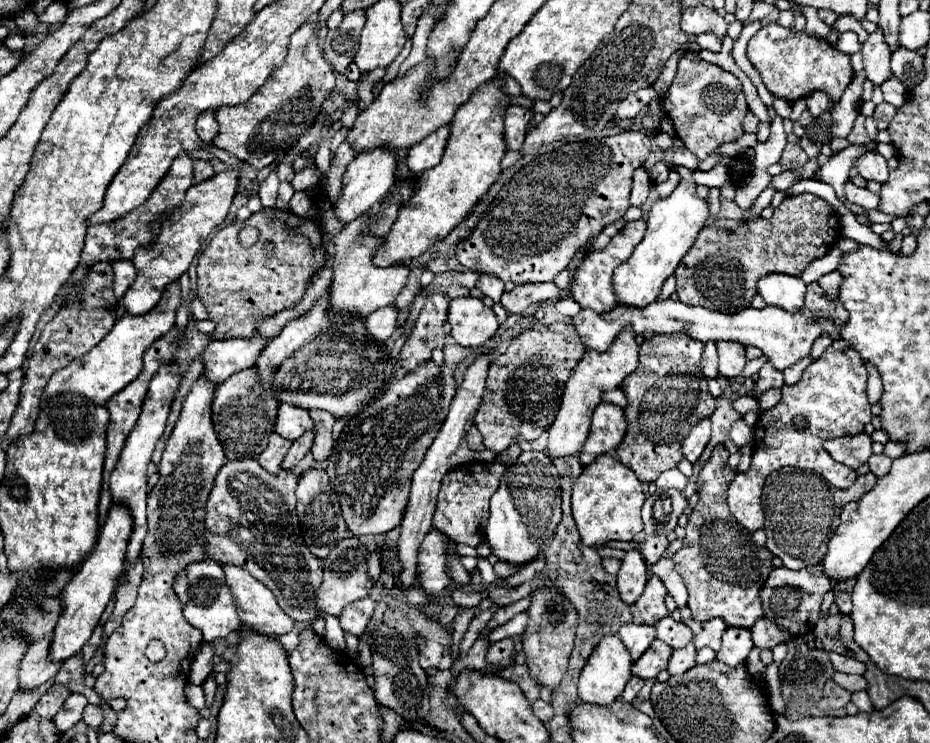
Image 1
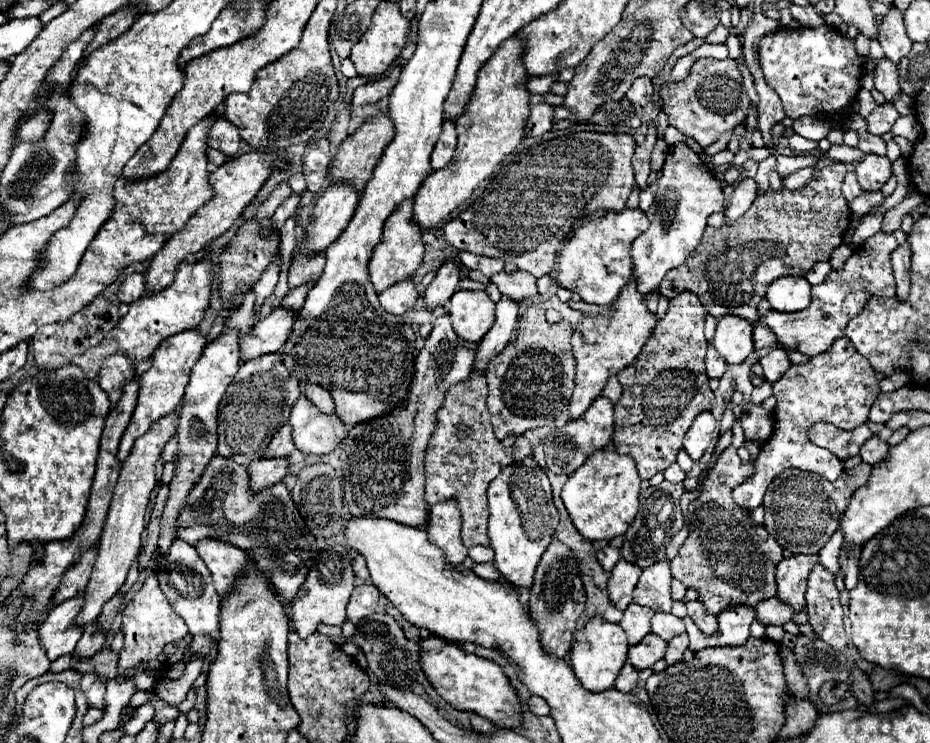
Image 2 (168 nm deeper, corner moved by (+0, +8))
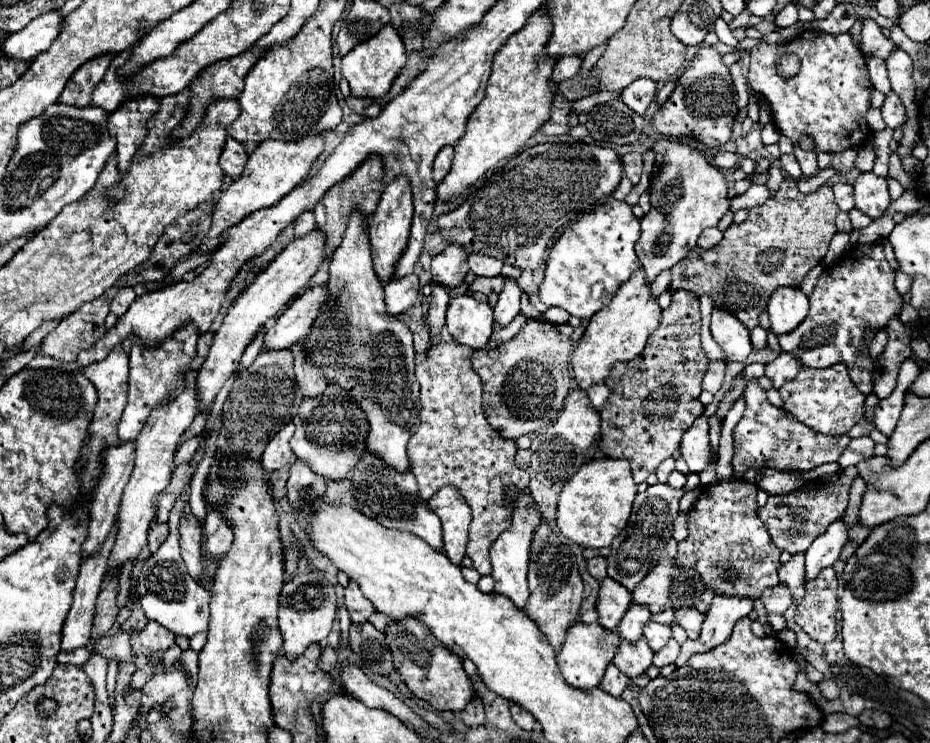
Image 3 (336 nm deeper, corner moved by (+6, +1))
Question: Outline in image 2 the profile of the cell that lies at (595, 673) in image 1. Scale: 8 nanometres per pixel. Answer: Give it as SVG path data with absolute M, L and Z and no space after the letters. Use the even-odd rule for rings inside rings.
M594 616L586 622L586 626L576 634L572 644L572 670L578 682L590 692L604 692L614 686L624 662L628 662L628 642L620 624L606 622L602 616Z

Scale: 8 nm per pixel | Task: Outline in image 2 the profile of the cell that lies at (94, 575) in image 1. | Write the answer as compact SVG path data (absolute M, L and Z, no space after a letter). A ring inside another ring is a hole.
M178 412L168 414L164 420L160 420L160 424L156 424L156 428L150 428L148 434L140 436L130 452L130 456L122 462L122 472L118 478L118 484L114 488L114 498L108 510L108 518L102 530L102 538L98 542L96 548L96 562L90 574L90 580L84 588L84 604L78 612L78 616L74 618L74 622L78 626L86 626L96 622L102 606L122 588L122 584L126 582L128 570L132 566L132 562L136 560L140 546L142 546L142 532L146 528L146 506L150 500L150 494L154 490L156 484L156 474L154 474L154 464L160 458L164 444L176 434L176 426L178 426Z

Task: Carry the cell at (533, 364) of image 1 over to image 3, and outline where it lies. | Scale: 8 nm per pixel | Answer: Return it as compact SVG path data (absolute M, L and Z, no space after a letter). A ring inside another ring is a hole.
M528 319L510 341L494 349L478 349L472 353L470 363L484 389L484 415L504 439L518 439L542 431L558 419L558 411L572 387L572 351L574 339L562 335L554 323Z

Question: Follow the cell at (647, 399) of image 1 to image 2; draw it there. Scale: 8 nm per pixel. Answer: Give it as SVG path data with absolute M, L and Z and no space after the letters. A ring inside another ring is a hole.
M682 292L680 296L670 300L670 308L666 316L656 324L652 336L644 344L640 356L624 370L618 372L618 382L624 392L618 404L614 406L614 436L612 442L618 454L630 456L636 462L638 474L642 480L650 480L654 474L664 472L670 464L676 462L676 454L682 448L682 436L688 432L694 418L716 404L716 396L708 386L708 376L704 370L706 358L706 336L704 336L704 318L706 312L700 300L692 292Z

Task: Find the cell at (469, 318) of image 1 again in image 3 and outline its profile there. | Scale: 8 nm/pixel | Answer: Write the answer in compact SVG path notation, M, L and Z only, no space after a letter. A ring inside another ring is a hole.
M470 295L450 301L446 311L446 329L454 341L472 349L486 347L494 327L494 311L488 303L480 303Z

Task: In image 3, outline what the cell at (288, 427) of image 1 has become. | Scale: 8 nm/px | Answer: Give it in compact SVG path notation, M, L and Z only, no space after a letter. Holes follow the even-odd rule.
M336 383L328 385L322 397L304 399L298 409L298 417L294 419L294 425L296 433L290 439L294 455L306 459L312 471L326 479L344 481L354 465L366 455L368 419L360 405Z

